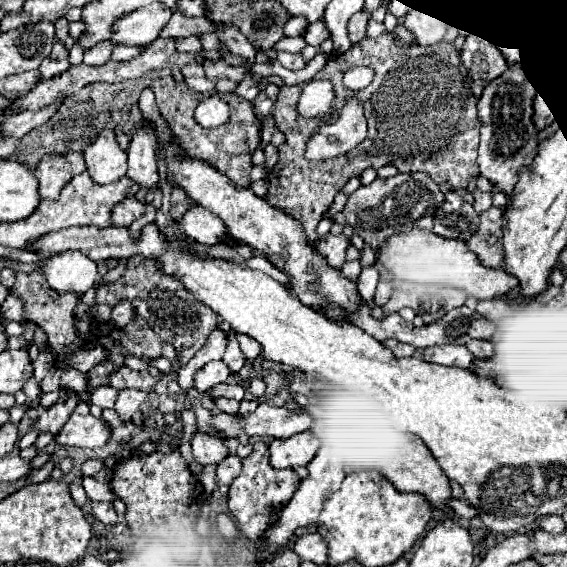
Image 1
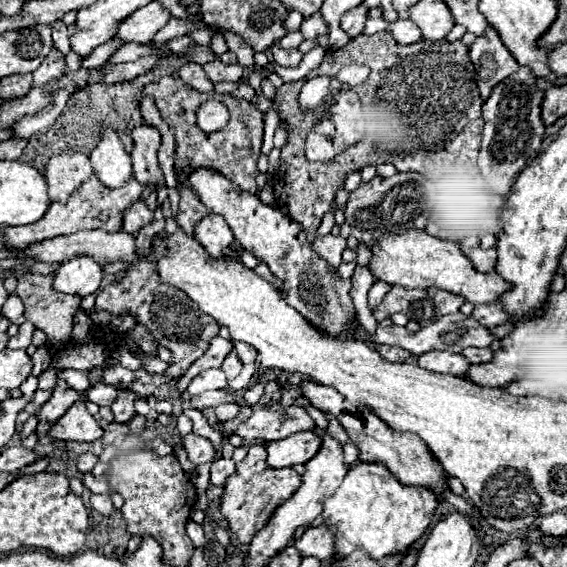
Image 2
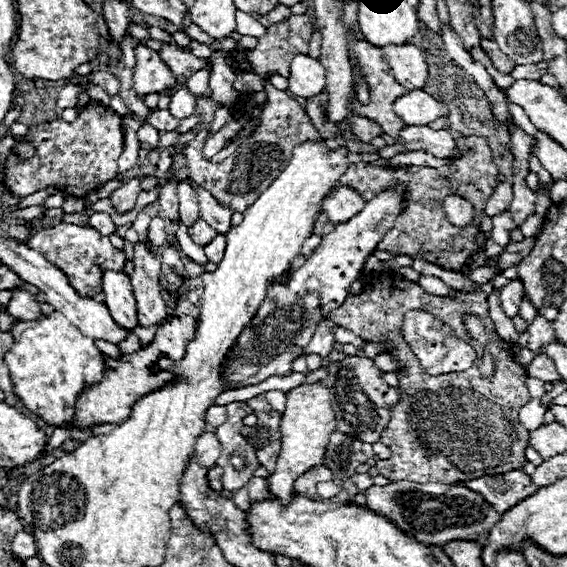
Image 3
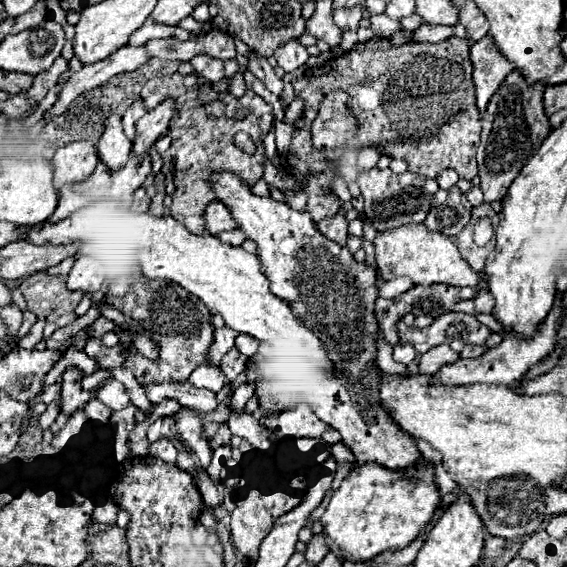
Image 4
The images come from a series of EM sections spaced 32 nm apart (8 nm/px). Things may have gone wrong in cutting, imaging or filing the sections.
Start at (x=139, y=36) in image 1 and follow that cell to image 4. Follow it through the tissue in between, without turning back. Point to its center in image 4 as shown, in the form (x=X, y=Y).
(x=179, y=2)

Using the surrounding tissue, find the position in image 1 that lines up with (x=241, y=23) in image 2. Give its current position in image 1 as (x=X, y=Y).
(x=245, y=24)

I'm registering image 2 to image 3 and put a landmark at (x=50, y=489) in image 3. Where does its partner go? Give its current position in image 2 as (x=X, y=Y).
(x=499, y=502)

